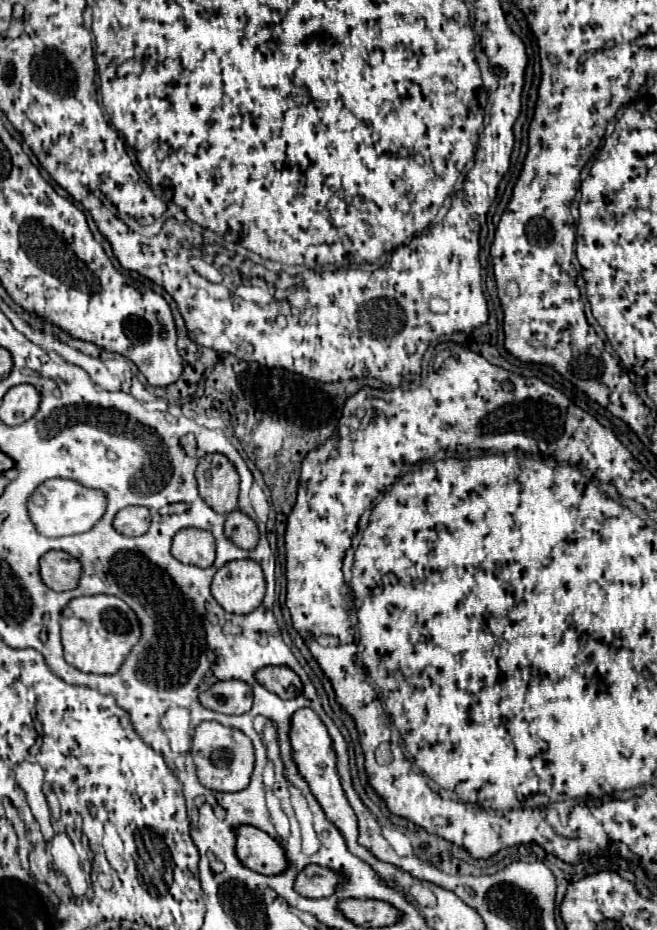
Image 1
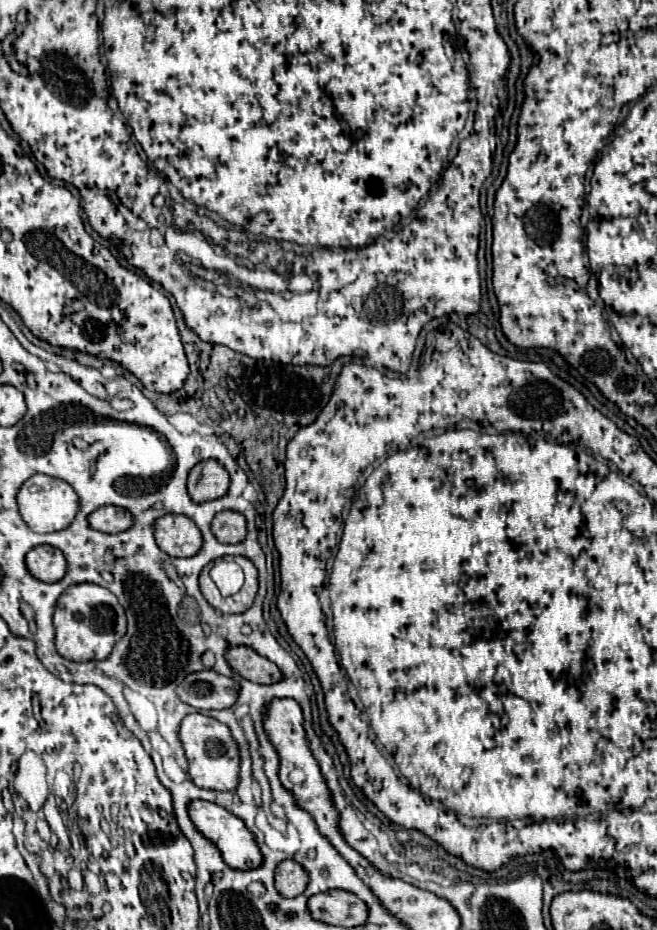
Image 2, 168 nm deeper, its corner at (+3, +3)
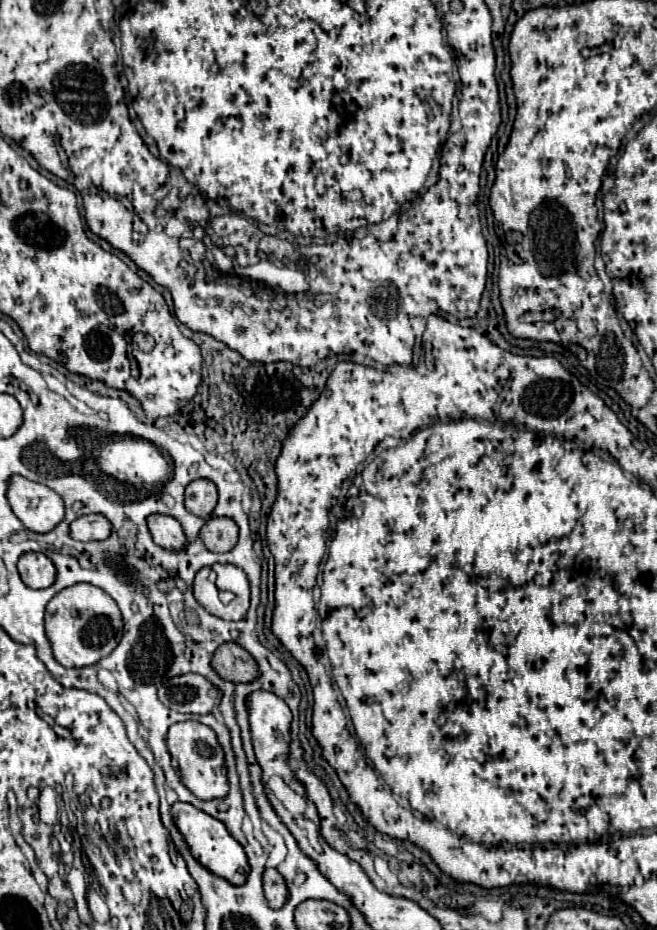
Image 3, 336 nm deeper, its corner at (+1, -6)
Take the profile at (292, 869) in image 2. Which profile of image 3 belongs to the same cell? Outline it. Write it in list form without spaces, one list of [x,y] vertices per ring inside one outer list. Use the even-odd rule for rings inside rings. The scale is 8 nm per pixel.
[[[265,869],[263,873],[263,889],[271,909],[281,909],[289,901],[289,889],[283,875],[277,869]]]

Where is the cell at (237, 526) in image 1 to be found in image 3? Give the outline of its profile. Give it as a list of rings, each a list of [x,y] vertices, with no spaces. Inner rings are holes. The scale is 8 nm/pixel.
[[[211,517],[205,523],[205,527],[201,529],[199,537],[209,551],[225,553],[225,551],[231,551],[237,545],[239,527],[229,517]]]

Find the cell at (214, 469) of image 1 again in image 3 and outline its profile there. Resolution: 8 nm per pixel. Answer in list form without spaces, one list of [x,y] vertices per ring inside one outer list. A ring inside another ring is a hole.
[[[195,479],[185,489],[185,507],[197,517],[209,517],[217,505],[217,485],[209,479]]]

